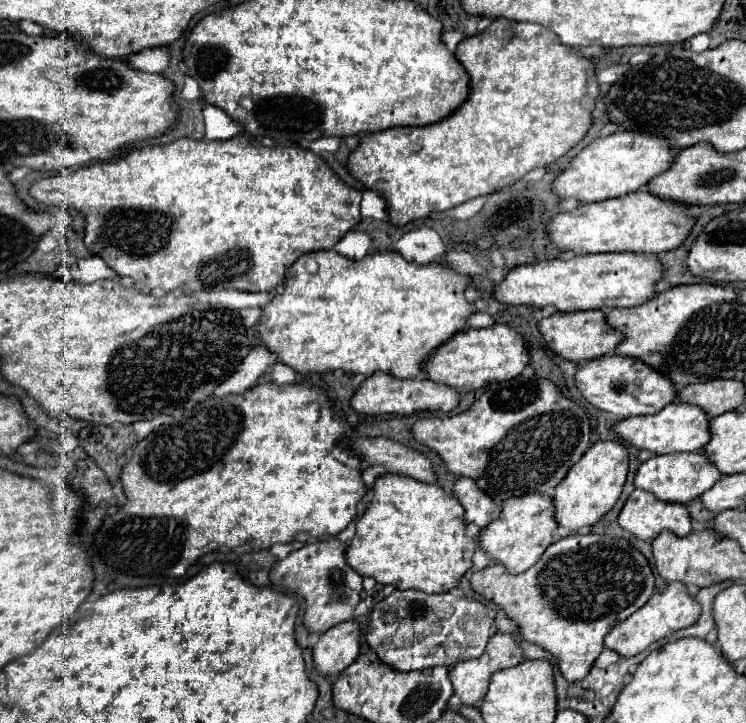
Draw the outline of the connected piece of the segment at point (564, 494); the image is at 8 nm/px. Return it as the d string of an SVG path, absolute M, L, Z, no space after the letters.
M617 440L595 442L555 488L553 504L559 526L569 528L571 532L579 532L583 526L593 526L619 500L623 484L627 480L627 472L629 472L629 452L621 442Z

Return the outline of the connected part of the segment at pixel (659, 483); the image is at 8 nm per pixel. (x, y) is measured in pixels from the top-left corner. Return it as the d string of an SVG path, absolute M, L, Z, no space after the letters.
M695 452L695 454L661 454L653 456L647 462L643 462L635 474L635 486L653 492L657 498L665 502L679 502L679 504L689 504L691 500L699 498L703 492L707 492L713 484L717 484L719 478L725 474L719 472L705 452Z

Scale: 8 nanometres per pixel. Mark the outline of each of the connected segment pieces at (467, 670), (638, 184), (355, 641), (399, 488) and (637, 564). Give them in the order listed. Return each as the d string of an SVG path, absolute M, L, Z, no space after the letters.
M497 632L489 640L485 654L481 658L465 660L453 666L449 672L449 678L461 702L471 706L487 694L489 680L497 670L517 666L519 662L523 662L523 650L517 644L515 636Z
M619 130L609 136L601 136L585 146L569 164L569 168L557 176L553 190L561 198L577 198L581 202L599 202L615 196L625 196L647 186L647 182L665 172L675 160L671 144L663 136L649 136L649 132Z
M347 620L329 628L313 646L315 672L321 676L333 676L343 672L361 650L361 628L355 620Z
M385 474L373 486L373 502L363 518L357 522L357 532L347 548L347 564L361 576L371 576L379 584L391 584L399 590L423 590L427 594L439 594L453 590L463 574L473 566L473 554L477 540L467 536L463 506L453 494L447 494L441 486L415 482L409 476Z
M589 532L571 534L553 542L545 550L541 560L523 574L509 574L501 564L477 570L473 572L471 586L483 598L503 608L505 614L521 626L523 638L545 648L551 656L555 656L563 676L569 682L575 682L583 680L589 674L593 662L603 650L605 634L619 622L627 620L651 598L651 594L655 592L655 576L649 568L647 558L639 550L635 550L625 538L611 538L607 534Z

